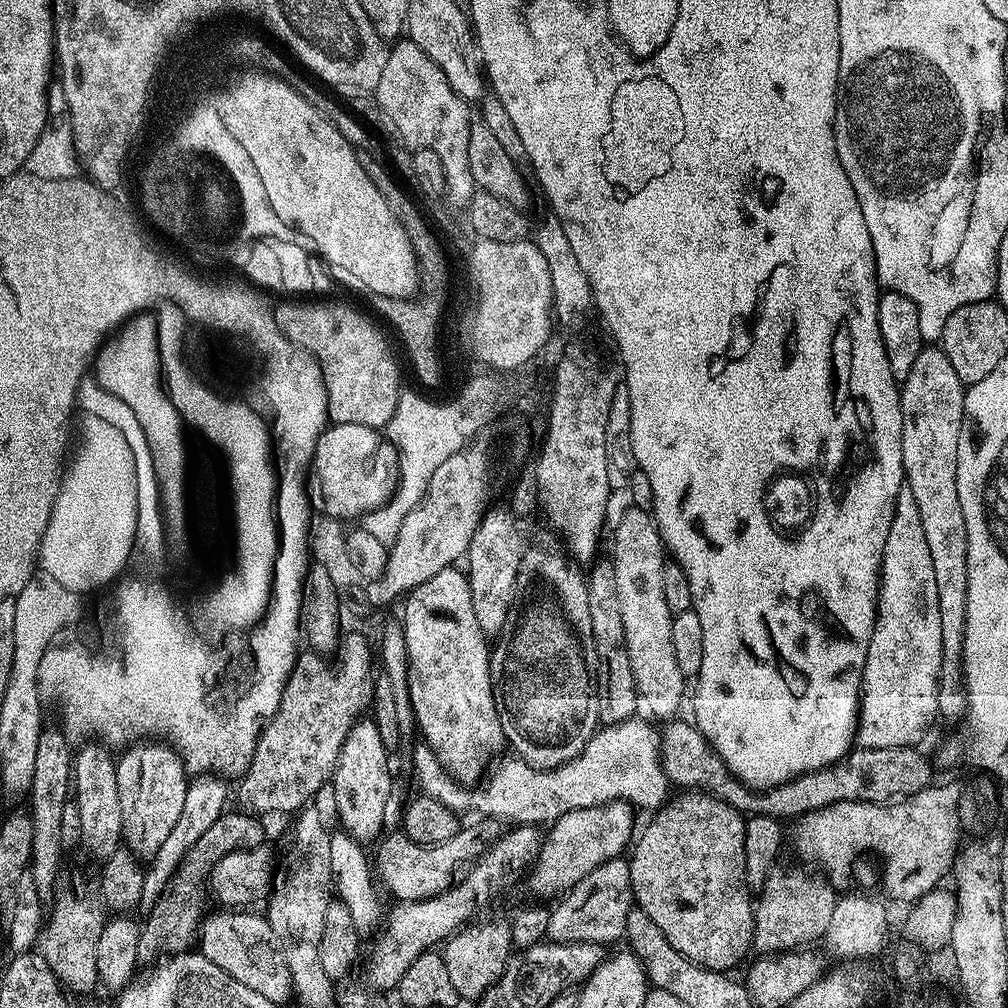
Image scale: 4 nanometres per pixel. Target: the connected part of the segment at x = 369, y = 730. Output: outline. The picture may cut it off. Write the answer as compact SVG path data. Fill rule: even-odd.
M361 718L356 721L350 734L346 734L346 742L342 742L342 750L338 754L336 769L330 781L332 800L336 803L336 816L340 819L339 827L363 846L379 841L385 831L388 799L392 796L392 772L388 769L388 752L375 722L370 718Z

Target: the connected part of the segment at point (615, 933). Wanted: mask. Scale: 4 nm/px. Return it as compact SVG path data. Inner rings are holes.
M624 858L606 861L602 868L586 874L586 878L569 888L560 902L549 914L549 941L565 944L591 942L600 946L610 943L611 940L621 939L625 935L627 916L634 909L629 861Z

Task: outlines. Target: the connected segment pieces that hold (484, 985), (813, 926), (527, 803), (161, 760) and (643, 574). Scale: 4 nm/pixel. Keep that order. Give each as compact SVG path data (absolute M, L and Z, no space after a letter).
M492 916L489 920L479 920L465 924L459 932L448 937L442 948L450 982L464 1002L475 1002L484 996L486 990L493 988L508 969L508 961L514 955L511 919L508 916Z
M777 866L766 878L764 887L759 889L758 899L754 904L756 926L752 935L757 953L791 952L797 948L815 945L815 940L823 941L827 937L838 892L832 889L835 888L833 881L823 871L808 868Z
M640 719L601 727L573 760L556 768L536 768L523 758L512 758L516 760L502 761L475 786L465 786L448 775L447 769L436 761L432 749L420 746L412 756L416 784L423 795L437 799L457 814L476 812L472 814L480 818L509 820L512 826L544 826L570 810L587 809L611 800L627 800L637 809L659 810L670 799L670 781L664 771L660 732Z
M136 742L123 749L119 756L115 765L118 806L122 808L124 827L122 840L137 860L150 862L182 815L190 778L179 752L164 742Z
M633 506L626 507L612 532L614 586L618 590L618 610L622 610L624 653L630 658L630 670L634 670L636 690L644 700L663 718L677 715L680 703L685 703L684 683L686 677L678 666L672 641L672 617L674 613L666 606L666 594L662 594L662 570L666 563L664 540L651 511Z

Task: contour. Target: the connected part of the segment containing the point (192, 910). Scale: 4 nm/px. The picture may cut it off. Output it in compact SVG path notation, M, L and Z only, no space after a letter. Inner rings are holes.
M225 812L206 830L202 837L187 851L186 858L179 864L178 870L171 876L166 890L149 907L150 912L146 922L143 921L140 929L138 952L143 963L150 961L154 956L169 952L189 951L197 941L199 927L203 923L206 911L204 908L209 901L208 880L218 864L232 852L240 848L252 849L261 847L264 843L264 828L257 817L246 812Z

